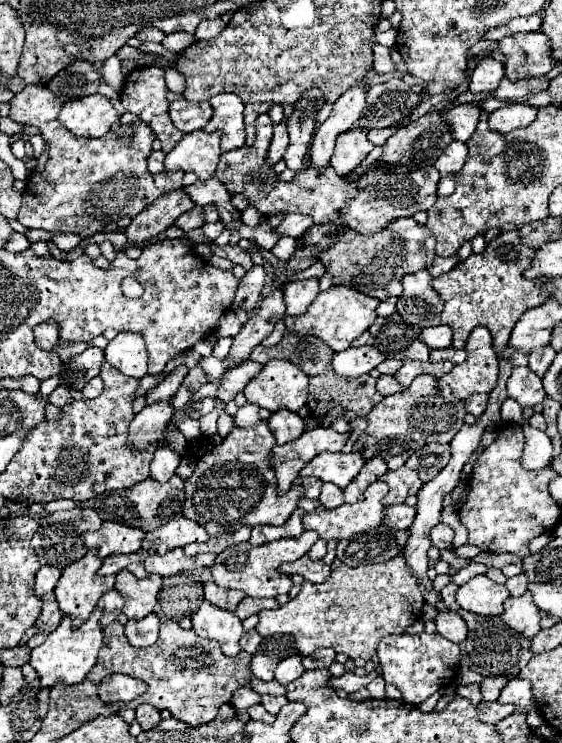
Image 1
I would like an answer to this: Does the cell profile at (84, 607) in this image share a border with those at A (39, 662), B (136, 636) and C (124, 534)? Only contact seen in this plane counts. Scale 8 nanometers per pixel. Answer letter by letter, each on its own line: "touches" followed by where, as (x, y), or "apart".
A: touches (82, 622)
B: apart
C: touches (97, 552)

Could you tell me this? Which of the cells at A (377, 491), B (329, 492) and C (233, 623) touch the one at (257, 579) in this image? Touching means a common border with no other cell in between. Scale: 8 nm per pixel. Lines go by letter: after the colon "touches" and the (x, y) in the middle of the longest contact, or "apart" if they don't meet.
A: touches (316, 540)
B: apart
C: apart

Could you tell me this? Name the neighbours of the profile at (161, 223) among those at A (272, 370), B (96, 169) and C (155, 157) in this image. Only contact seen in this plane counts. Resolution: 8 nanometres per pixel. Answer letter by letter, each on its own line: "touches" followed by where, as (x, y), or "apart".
A: apart
B: touches (156, 199)
C: apart

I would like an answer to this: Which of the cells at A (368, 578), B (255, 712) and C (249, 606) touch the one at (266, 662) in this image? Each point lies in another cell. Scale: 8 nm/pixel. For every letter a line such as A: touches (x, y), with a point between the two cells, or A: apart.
A: touches (286, 633)
B: apart
C: apart

